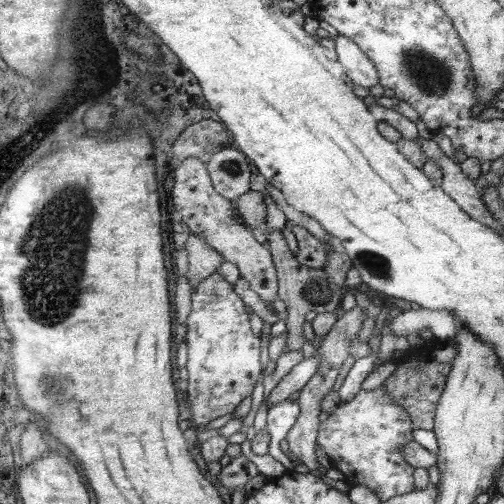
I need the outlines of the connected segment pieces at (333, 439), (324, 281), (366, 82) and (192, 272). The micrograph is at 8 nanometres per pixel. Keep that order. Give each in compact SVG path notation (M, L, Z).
M384 385L370 391L361 391L351 402L340 405L329 416L323 417L320 424L318 444L328 456L331 464L344 476L349 486L367 486L371 488L381 502L391 498L403 496L414 492L415 468L407 463L402 455L402 448L413 441L414 421L411 415L390 394Z
M271 231L268 234L268 247L273 255L275 267L278 271L279 290L278 298L286 306L286 328L288 336L286 339L286 353L291 350L300 350L305 344L304 327L307 325L305 314L314 310L316 313L333 312L340 313L342 300L347 293L346 287L340 284L331 284L328 274L323 269L304 267L298 262L297 256L293 255L283 232Z
M337 35L335 41L338 62L346 70L346 76L357 85L378 92L379 71L371 58L361 50L361 46L347 35Z
M192 233L185 244L188 252L187 285L196 289L208 276L219 272L219 267L226 259L221 251L215 250L205 237Z

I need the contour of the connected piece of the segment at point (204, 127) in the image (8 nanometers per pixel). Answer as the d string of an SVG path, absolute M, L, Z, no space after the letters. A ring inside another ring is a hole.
M201 120L186 128L173 143L175 164L189 157L208 163L216 152L233 146L233 136L225 124L217 120Z

